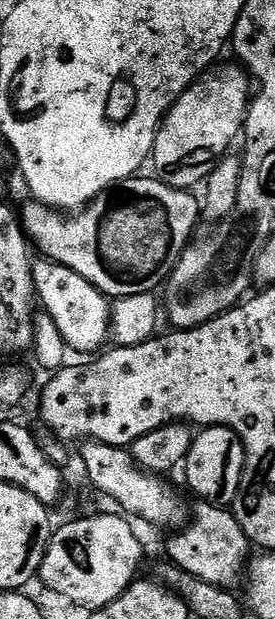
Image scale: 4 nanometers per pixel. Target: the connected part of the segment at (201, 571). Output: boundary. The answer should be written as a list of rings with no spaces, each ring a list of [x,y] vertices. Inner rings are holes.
[[[198,503],[193,506],[192,516],[181,531],[166,545],[169,560],[188,575],[196,575],[196,579],[204,579],[204,583],[219,585],[222,589],[233,590],[238,580],[243,580],[251,560],[252,542],[246,537],[246,532],[234,518],[229,508],[220,505]]]

